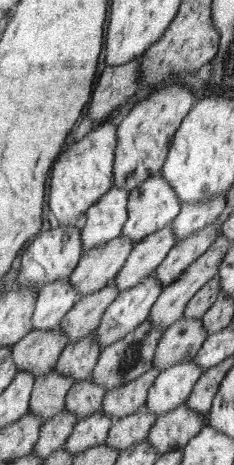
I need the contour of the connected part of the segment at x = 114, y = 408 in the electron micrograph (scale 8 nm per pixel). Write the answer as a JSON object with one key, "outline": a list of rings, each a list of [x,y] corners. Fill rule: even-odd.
{"outline":[[[153,365],[140,378],[120,388],[107,391],[102,412],[108,414],[108,417],[112,417],[113,420],[116,420],[127,418],[128,414],[140,411],[142,407],[147,405],[148,394],[160,373],[161,370]]]}

